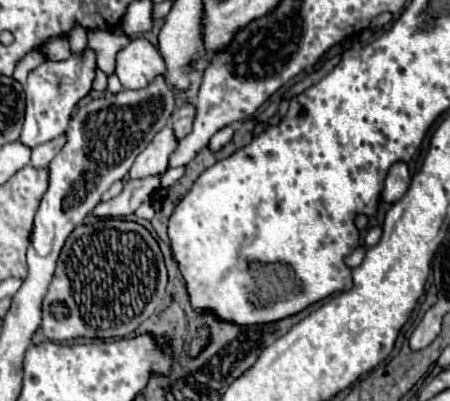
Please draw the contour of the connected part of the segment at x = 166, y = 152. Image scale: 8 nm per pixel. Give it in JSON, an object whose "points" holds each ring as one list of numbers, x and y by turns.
{"points":[[170,127,158,131,150,141,150,145,146,145,146,149,134,159,134,165,130,167,130,173,128,173,130,179,144,179,166,171,168,157,176,149,176,145,178,141]]}

